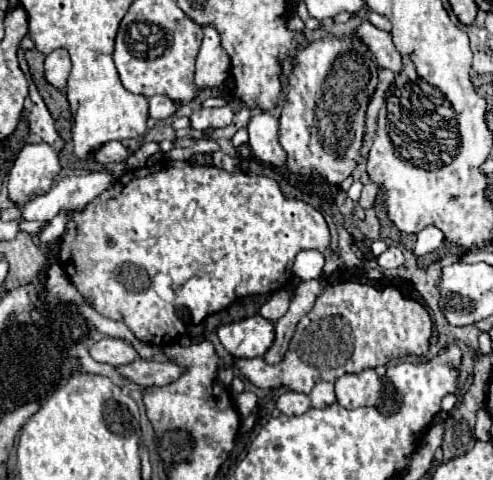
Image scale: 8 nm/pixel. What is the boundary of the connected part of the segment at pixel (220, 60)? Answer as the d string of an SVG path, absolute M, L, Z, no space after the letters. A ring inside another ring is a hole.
M204 27L204 41L196 59L194 85L198 89L216 89L224 83L230 69L230 57L220 47L220 37L214 27Z

